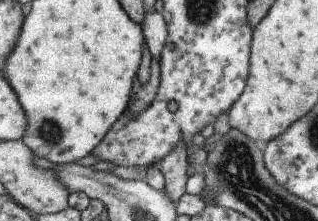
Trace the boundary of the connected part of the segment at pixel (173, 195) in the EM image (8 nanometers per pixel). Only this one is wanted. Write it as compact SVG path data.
M174 149L160 161L158 169L164 181L164 190L168 199L176 203L180 196L191 190L187 181L186 149Z

